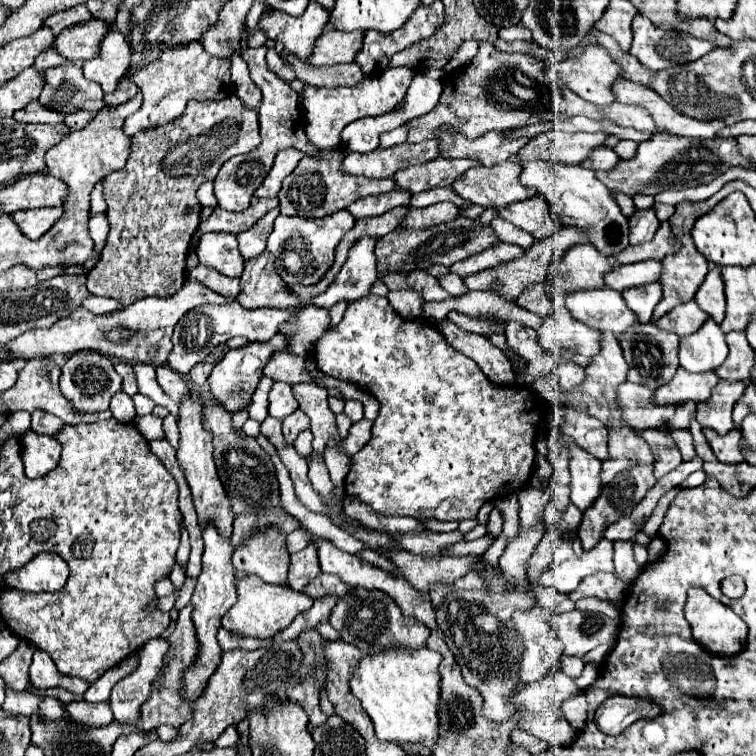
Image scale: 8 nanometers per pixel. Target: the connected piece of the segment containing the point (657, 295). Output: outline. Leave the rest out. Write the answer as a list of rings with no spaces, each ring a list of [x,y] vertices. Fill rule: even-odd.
[[[649,283],[649,285],[641,285],[641,287],[631,287],[631,289],[625,289],[621,295],[623,295],[627,307],[631,307],[631,311],[635,311],[639,323],[647,323],[653,315],[655,305],[661,299],[661,285]]]

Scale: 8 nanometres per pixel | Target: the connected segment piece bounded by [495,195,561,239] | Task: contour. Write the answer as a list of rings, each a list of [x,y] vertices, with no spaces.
[[[535,195],[523,203],[511,203],[507,207],[495,209],[501,219],[507,219],[515,227],[527,231],[535,239],[545,239],[555,235],[561,225],[553,223],[549,215],[549,205],[543,199],[543,195]]]

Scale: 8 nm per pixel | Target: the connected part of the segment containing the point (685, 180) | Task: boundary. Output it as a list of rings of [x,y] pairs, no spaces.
[[[655,133],[651,141],[639,143],[637,155],[633,159],[629,161],[621,159],[611,173],[597,173],[597,175],[609,191],[633,197],[637,193],[655,195],[663,191],[663,181],[665,189],[697,187],[713,181],[717,175],[737,166],[753,169],[753,165],[741,157],[736,138],[723,139],[719,145],[719,137],[703,140],[677,137],[669,133]]]

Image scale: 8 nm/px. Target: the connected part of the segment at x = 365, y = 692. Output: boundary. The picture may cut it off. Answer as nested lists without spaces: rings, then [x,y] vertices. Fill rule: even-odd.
[[[405,647],[383,649],[375,655],[363,655],[355,665],[349,691],[361,701],[371,717],[375,735],[393,743],[423,743],[431,747],[437,739],[437,705],[439,705],[439,663],[441,655],[427,647],[407,651]]]

